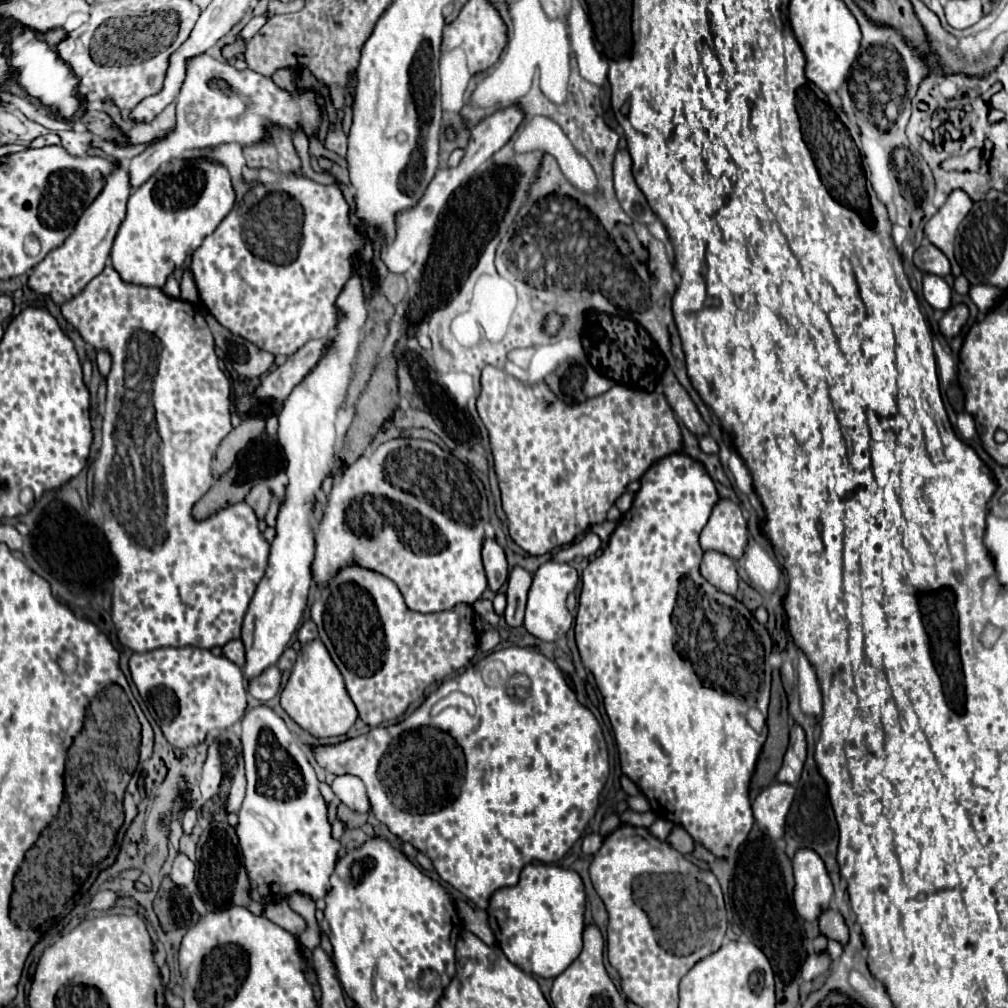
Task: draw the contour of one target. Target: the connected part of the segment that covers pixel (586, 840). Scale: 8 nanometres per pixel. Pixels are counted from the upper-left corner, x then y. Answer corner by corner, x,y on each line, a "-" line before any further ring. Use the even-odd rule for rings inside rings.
587,834
582,839
582,851
587,855
594,855
603,844
604,837
599,834

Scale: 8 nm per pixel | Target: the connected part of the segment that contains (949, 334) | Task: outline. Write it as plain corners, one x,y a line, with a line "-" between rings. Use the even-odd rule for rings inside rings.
953,304
953,306
943,314
943,318
939,320
939,330
941,330
941,334
943,334
947,340
953,338
953,336
957,336
957,334
961,332
963,324
967,322
967,318
969,318
967,306
965,306
965,304

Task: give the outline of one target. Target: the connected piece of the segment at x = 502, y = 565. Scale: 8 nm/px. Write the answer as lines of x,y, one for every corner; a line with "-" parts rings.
485,538
483,540
483,548
481,548
481,556
483,556
483,566
485,566
485,572
487,572
489,588
493,592
497,592
501,588
501,584
507,580
505,552
495,540

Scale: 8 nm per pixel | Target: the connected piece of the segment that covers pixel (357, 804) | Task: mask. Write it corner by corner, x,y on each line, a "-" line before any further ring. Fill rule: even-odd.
353,774
335,776
331,788
333,788
335,796
343,804
347,804
351,810
357,810
357,812
369,810
369,798
365,792
365,784
357,776
353,776

